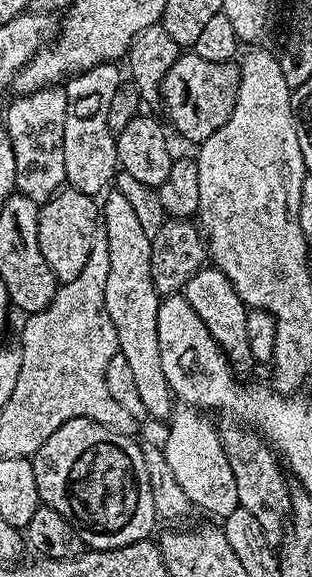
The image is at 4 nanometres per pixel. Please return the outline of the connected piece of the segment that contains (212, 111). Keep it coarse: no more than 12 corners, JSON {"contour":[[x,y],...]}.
{"contour":[[184,52],[164,77],[173,128],[199,144],[230,120],[235,61]]}

